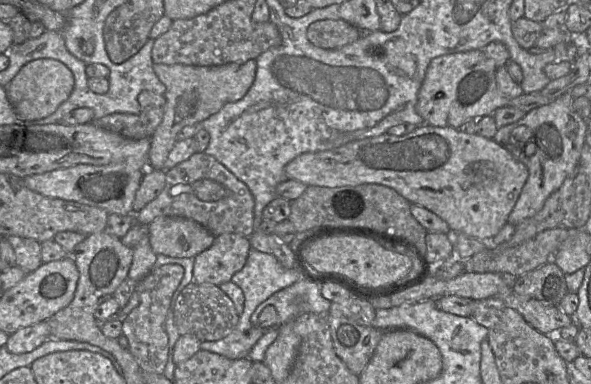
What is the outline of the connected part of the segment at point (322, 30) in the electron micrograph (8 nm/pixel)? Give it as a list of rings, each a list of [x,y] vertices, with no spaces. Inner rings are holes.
[[[323,19],[308,26],[306,37],[316,47],[336,50],[356,41],[359,33],[357,27],[342,19]]]

